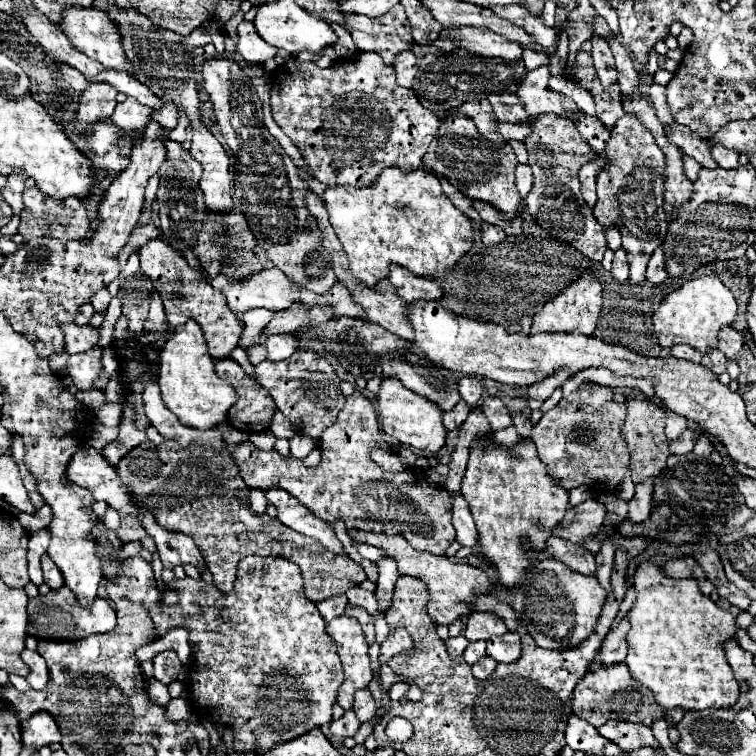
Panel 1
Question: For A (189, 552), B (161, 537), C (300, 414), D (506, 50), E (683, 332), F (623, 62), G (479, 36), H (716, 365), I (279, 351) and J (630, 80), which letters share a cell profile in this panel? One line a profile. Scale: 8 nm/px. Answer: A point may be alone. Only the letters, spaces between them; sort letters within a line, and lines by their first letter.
A B
C
D G
E
F J
H
I

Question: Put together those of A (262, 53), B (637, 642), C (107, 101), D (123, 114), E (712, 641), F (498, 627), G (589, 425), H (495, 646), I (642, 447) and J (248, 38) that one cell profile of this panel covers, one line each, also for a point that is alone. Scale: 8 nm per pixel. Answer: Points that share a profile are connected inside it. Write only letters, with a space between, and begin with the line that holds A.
A J
B E
C
D
F
G
H
I

